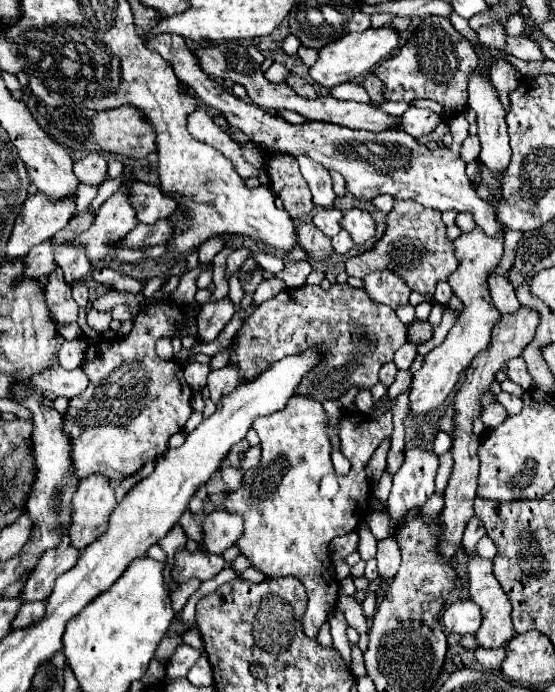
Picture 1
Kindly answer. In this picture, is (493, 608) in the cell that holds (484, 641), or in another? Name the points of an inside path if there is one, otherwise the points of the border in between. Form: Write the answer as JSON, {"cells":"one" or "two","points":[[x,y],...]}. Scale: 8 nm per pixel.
{"cells":"one","points":[[487,625]]}

